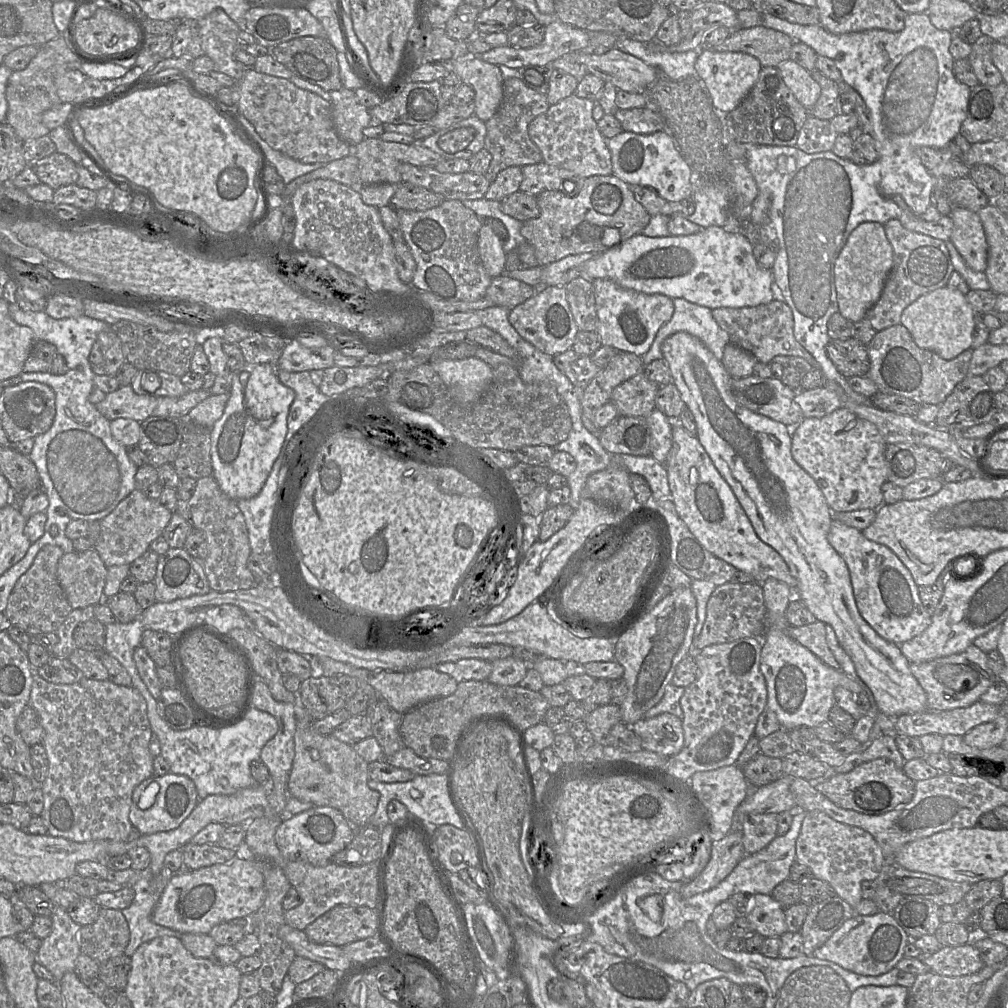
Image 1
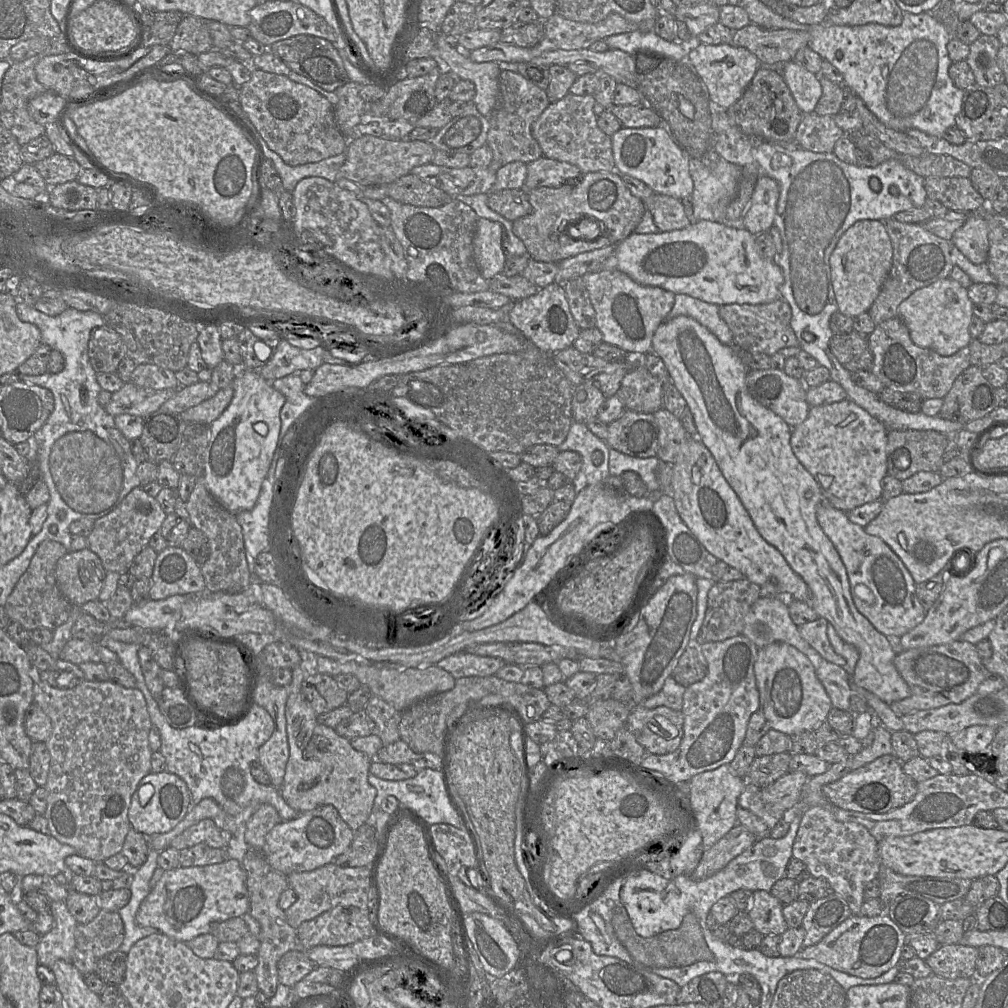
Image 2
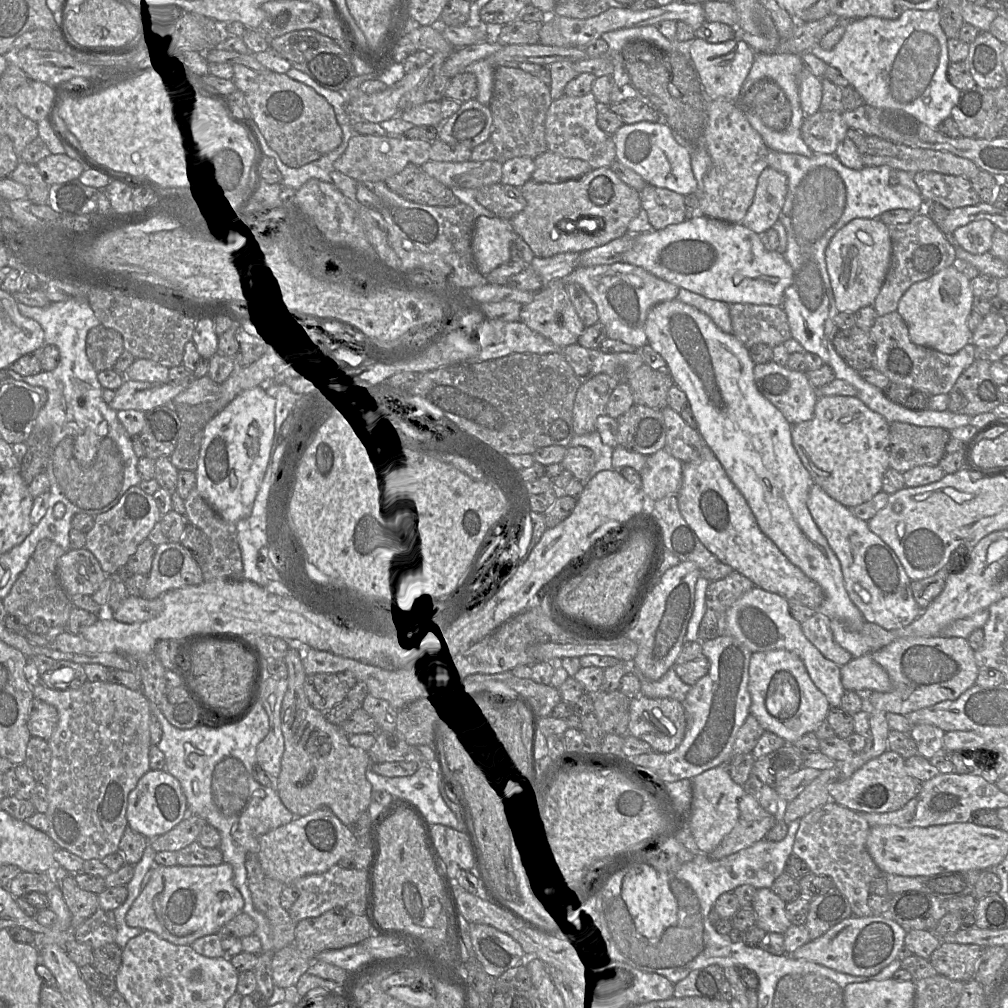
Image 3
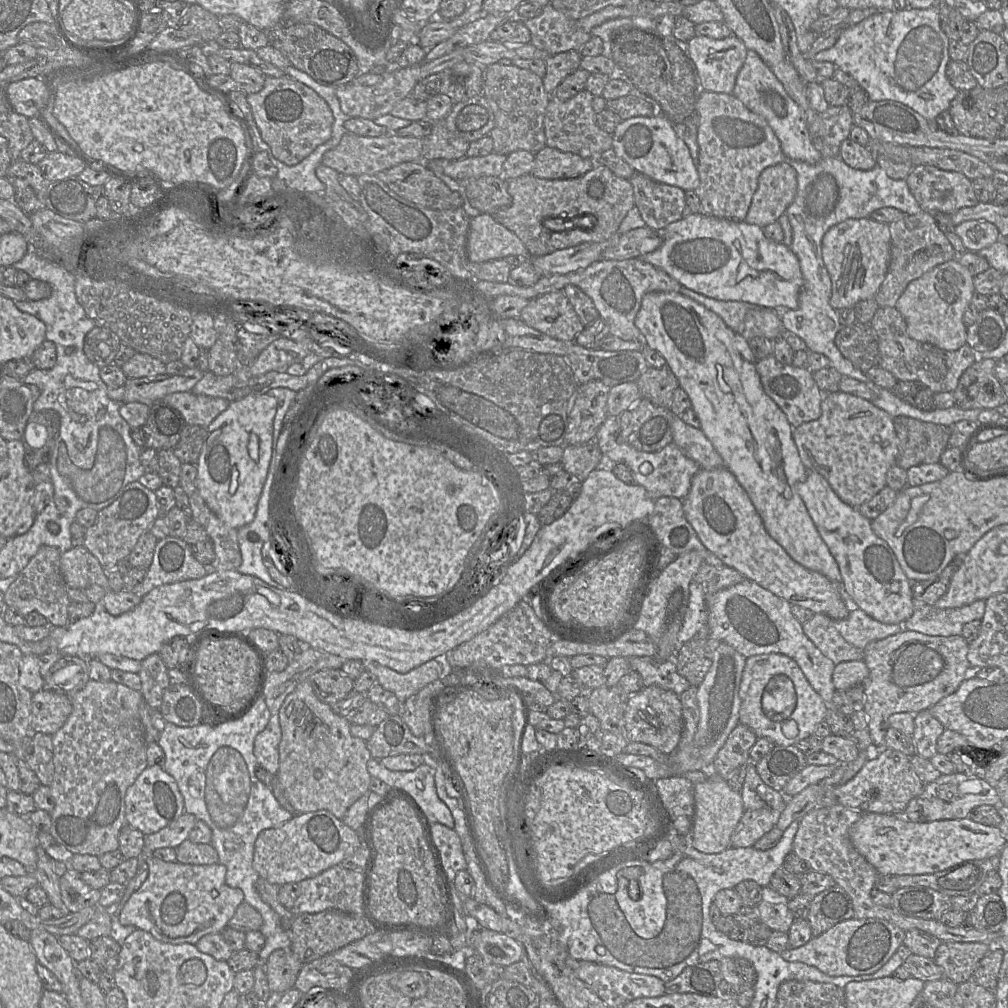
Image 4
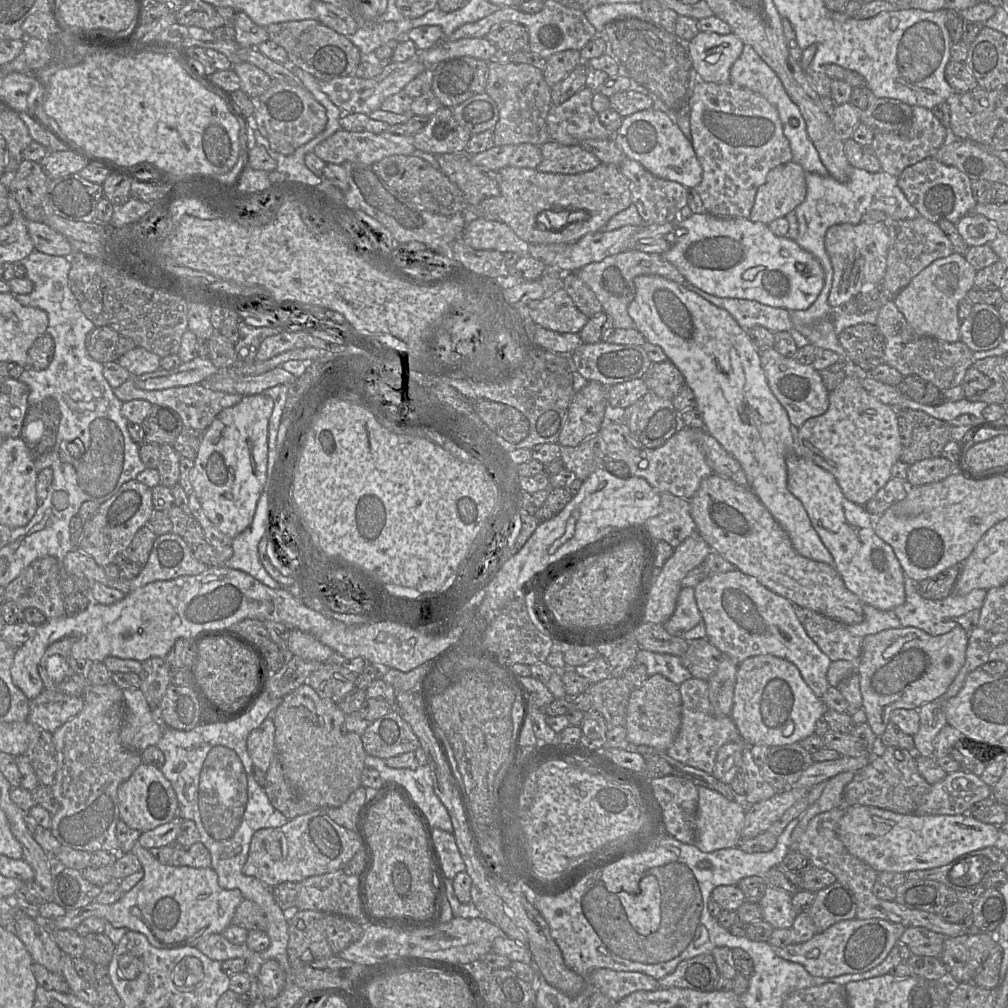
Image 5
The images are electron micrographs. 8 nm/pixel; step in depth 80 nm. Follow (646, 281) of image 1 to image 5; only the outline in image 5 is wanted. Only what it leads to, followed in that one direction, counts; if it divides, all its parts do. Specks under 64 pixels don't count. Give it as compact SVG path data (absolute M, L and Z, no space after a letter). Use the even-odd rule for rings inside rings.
M693 213L688 218L676 220L676 242L662 254L685 279L702 291L721 298L754 300L771 307L789 311L806 310L817 299L824 286L824 270L820 262L802 249L794 240L778 237L767 224L748 218L723 218L708 213ZM681 229L685 233L681 235Z

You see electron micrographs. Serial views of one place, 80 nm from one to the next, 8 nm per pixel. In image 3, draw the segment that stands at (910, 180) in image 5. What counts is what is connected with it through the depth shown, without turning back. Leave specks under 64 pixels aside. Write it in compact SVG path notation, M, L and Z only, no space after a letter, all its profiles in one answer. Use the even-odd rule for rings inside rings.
M923 171L915 173L913 179L924 202L939 203L948 210L981 202L971 182L962 176Z

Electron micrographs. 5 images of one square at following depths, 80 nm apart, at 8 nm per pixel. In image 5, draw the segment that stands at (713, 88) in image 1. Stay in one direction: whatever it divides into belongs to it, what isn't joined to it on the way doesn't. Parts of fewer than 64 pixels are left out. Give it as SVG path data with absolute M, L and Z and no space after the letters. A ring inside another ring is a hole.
M699 32L687 43L695 77L704 82L730 82L730 69L743 47L743 42L733 33Z

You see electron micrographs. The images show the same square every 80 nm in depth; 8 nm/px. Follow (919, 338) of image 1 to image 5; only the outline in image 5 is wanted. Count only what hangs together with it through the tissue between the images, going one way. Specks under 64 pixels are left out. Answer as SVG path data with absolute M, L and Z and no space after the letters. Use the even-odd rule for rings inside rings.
M953 252L952 254L934 260L920 271L894 298L894 303L904 315L908 325L920 336L936 338L945 342L960 340L961 320L958 318L958 304L974 287L976 270L965 259L964 255Z

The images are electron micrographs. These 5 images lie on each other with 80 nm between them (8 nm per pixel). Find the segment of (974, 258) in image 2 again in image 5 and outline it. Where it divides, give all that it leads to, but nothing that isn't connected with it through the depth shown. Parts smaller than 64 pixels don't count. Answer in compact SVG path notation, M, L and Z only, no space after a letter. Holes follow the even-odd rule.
M972 212L959 219L956 227L969 247L988 244L1000 232L997 226L989 219Z

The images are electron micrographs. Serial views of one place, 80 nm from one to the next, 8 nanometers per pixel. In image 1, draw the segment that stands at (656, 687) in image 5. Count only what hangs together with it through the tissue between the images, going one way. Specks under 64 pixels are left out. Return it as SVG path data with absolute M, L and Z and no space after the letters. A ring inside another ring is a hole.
M671 713L640 719L631 727L639 737L642 749L669 758L683 748L682 720Z

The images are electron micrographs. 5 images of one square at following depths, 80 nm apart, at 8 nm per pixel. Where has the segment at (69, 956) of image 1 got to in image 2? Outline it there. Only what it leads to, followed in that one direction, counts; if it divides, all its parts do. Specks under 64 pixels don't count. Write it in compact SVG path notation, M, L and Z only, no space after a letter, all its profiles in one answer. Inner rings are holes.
M64 901L51 902L53 927L40 936L36 946L38 964L49 969L57 960L71 961L76 949L75 929L78 925Z

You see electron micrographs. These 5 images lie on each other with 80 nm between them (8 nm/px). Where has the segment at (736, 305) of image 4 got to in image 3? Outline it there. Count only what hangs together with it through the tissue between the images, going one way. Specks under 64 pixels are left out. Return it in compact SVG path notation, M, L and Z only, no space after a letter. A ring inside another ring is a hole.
M684 288L679 289L676 299L705 313L721 331L733 333L729 304L706 298Z

